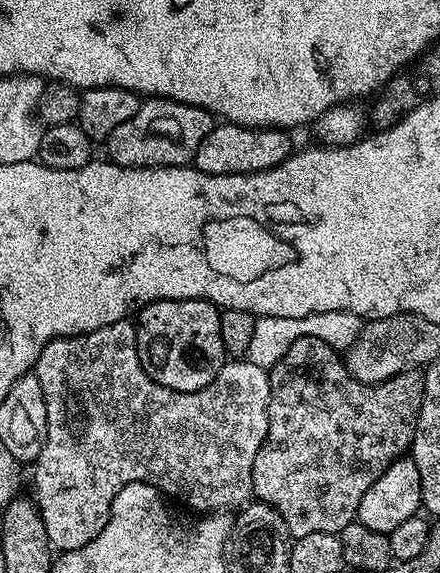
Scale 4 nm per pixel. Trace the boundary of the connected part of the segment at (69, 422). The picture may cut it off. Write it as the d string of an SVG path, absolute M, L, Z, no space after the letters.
M125 320L122 322L115 322L114 324L106 324L106 328L98 328L94 332L89 334L76 334L72 338L55 338L50 344L46 344L46 348L42 348L42 352L38 356L36 365L34 367L34 373L38 384L42 384L42 396L46 396L46 418L48 420L48 431L46 432L46 444L42 444L42 452L38 455L34 463L34 469L36 469L36 494L34 493L34 501L37 506L40 507L40 515L42 516L42 524L46 528L46 536L48 537L48 545L52 547L53 551L63 552L66 550L73 550L74 548L82 548L86 544L90 544L90 540L94 540L94 536L98 536L98 532L102 532L102 528L106 528L106 520L110 516L110 508L112 507L112 501L114 496L118 496L118 492L126 484L134 484L135 482L145 482L151 486L157 486L160 489L161 494L165 496L171 496L173 499L181 498L188 506L193 506L193 511L196 512L220 512L225 508L232 508L228 506L236 506L240 508L245 505L253 497L252 493L252 469L254 468L254 456L258 456L258 452L262 448L262 444L266 440L266 432L268 431L268 401L270 400L270 380L268 379L269 371L263 366L254 364L247 360L228 360L225 361L223 368L218 372L218 376L215 380L209 384L206 388L201 390L195 390L194 392L178 392L177 390L171 390L166 388L162 384L158 384L146 373L140 363L140 357L138 356L138 348L136 347L136 328L131 321Z

